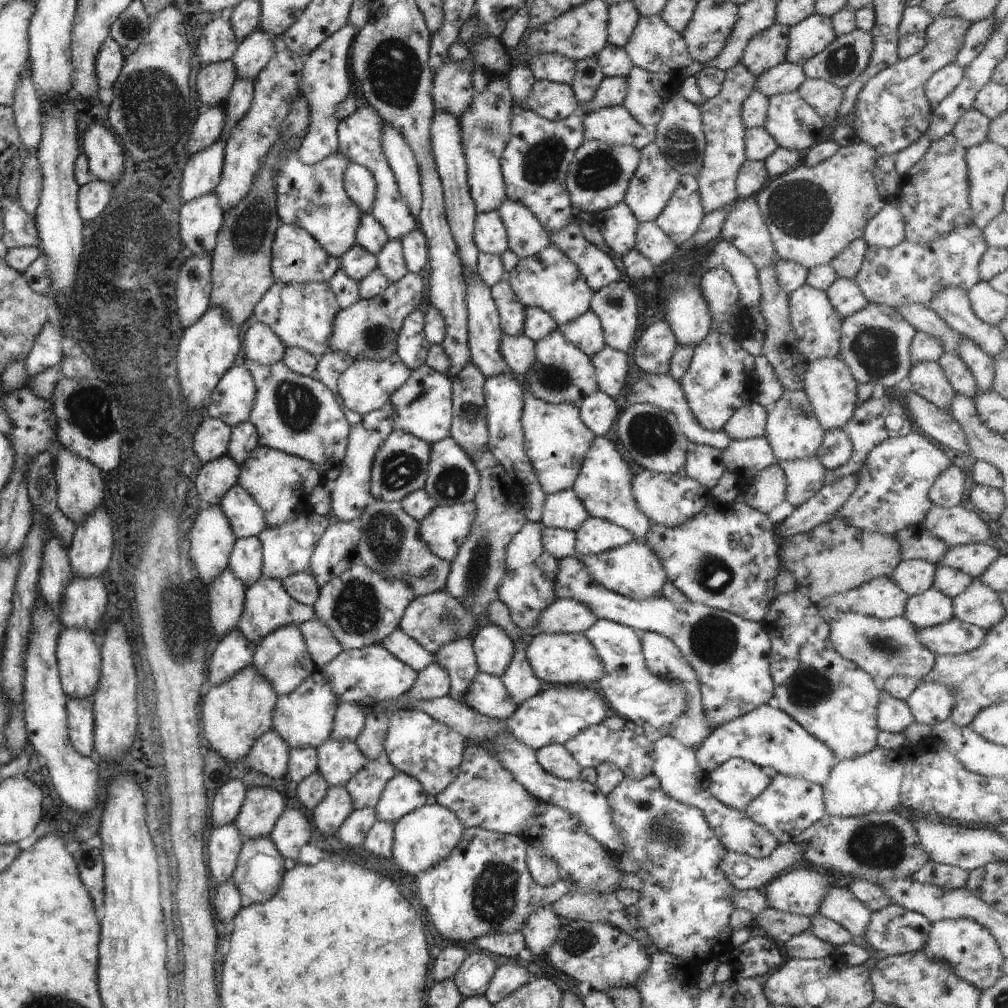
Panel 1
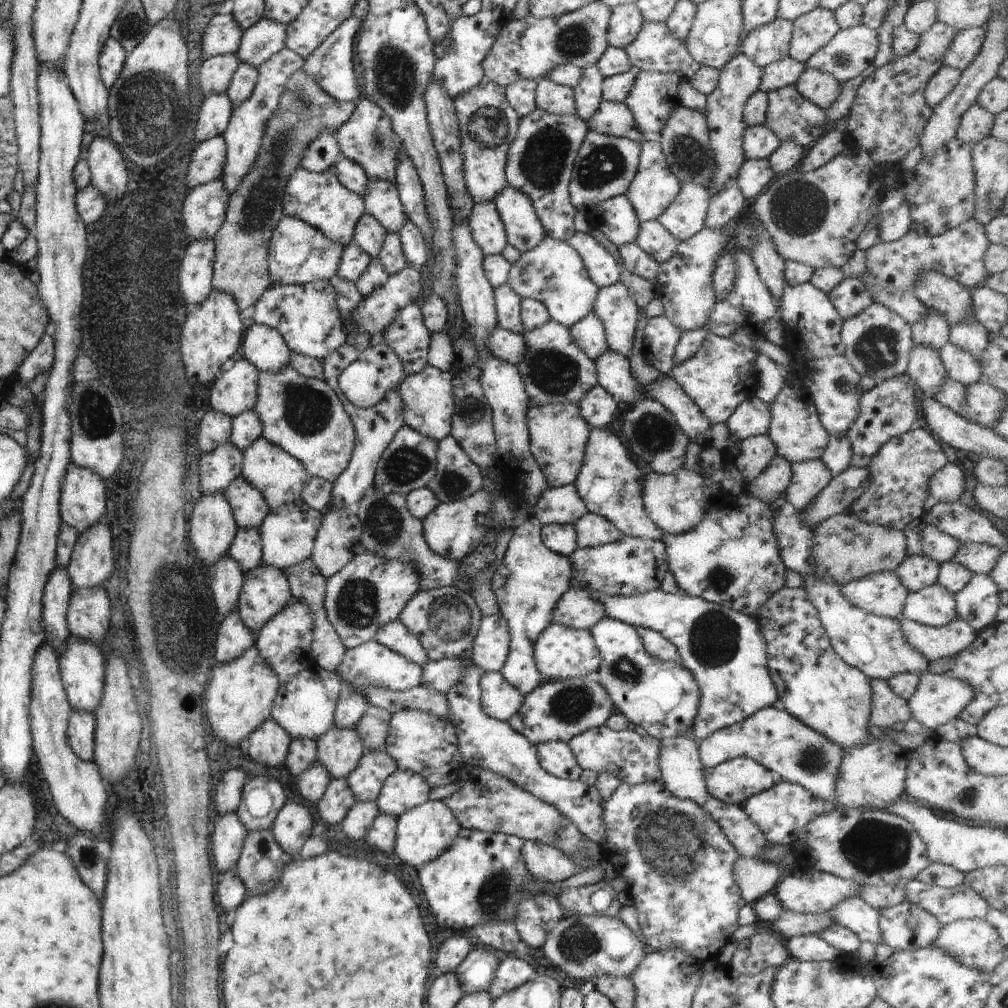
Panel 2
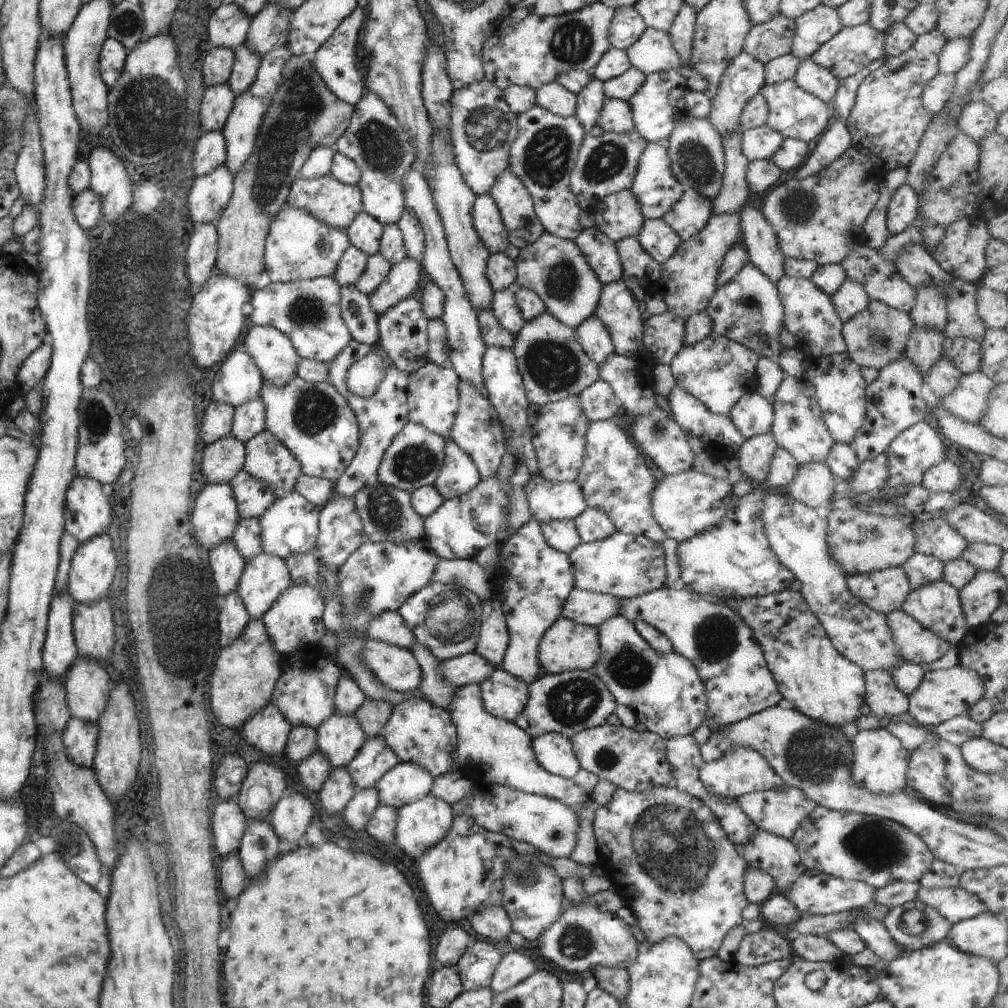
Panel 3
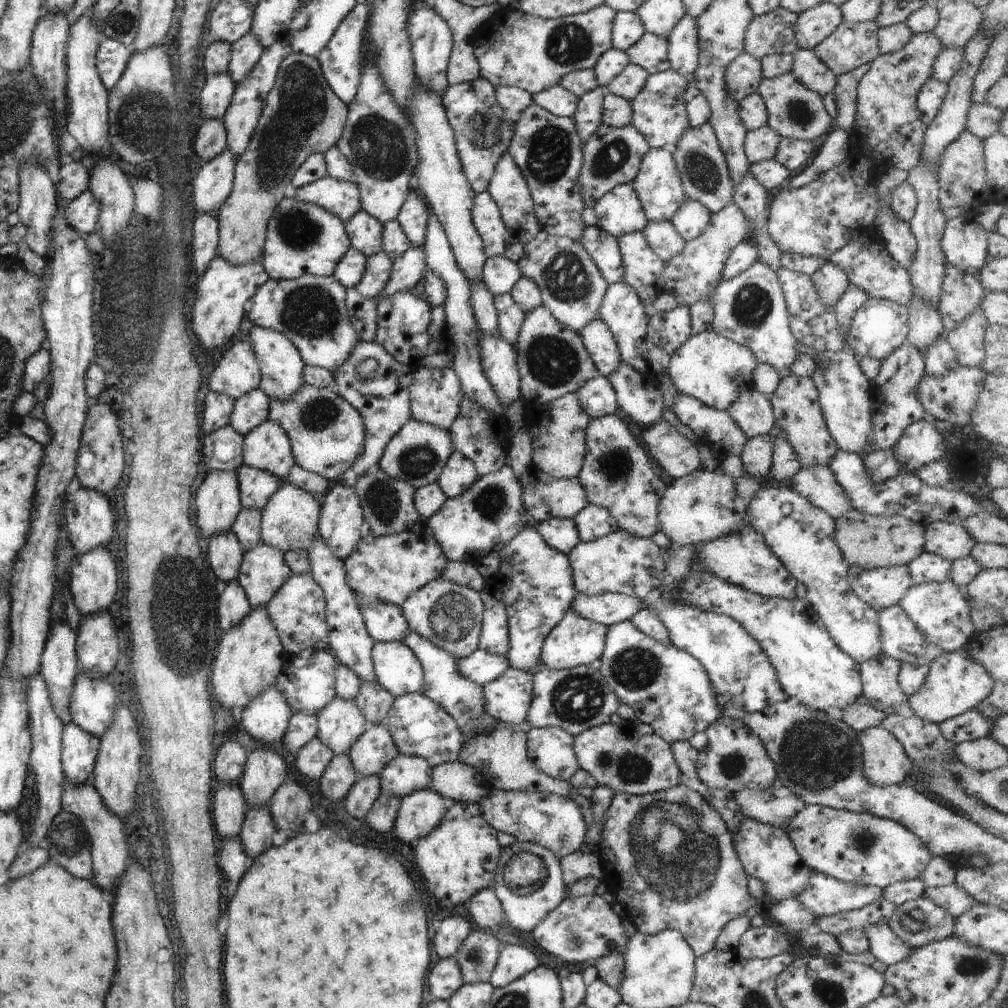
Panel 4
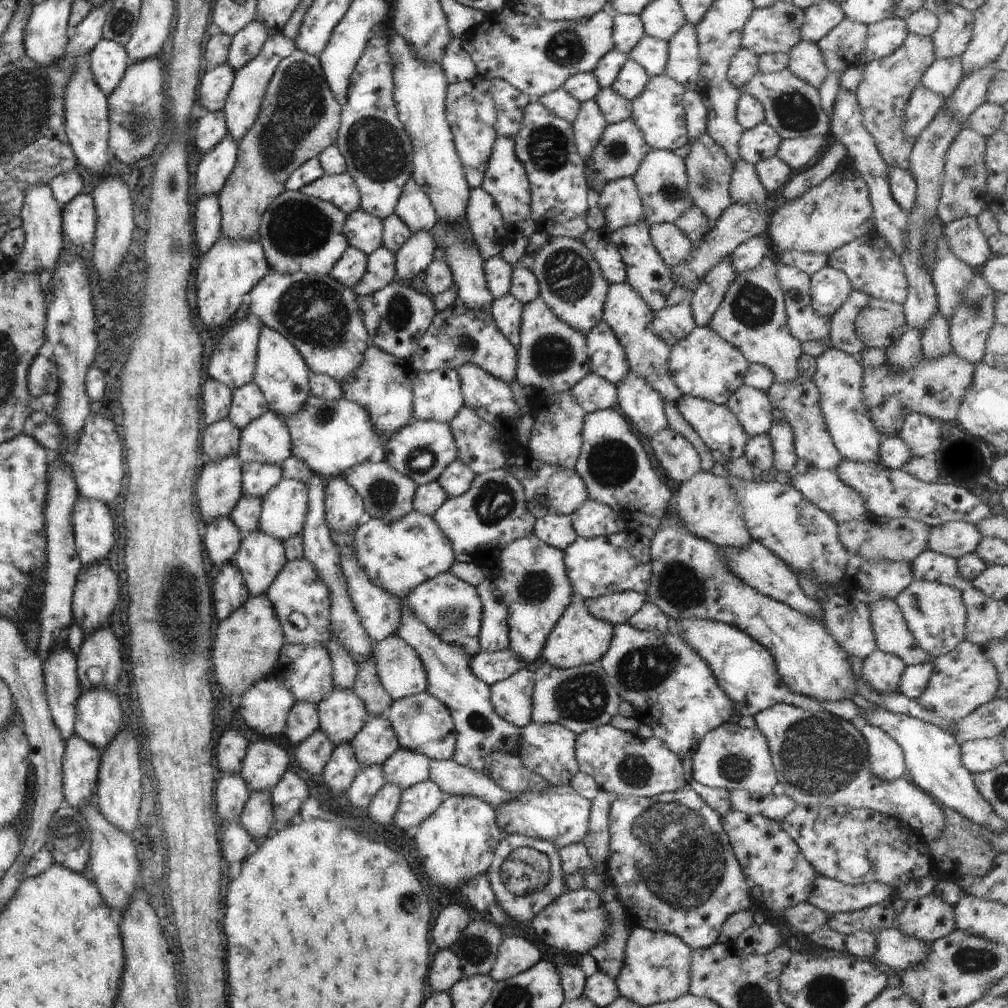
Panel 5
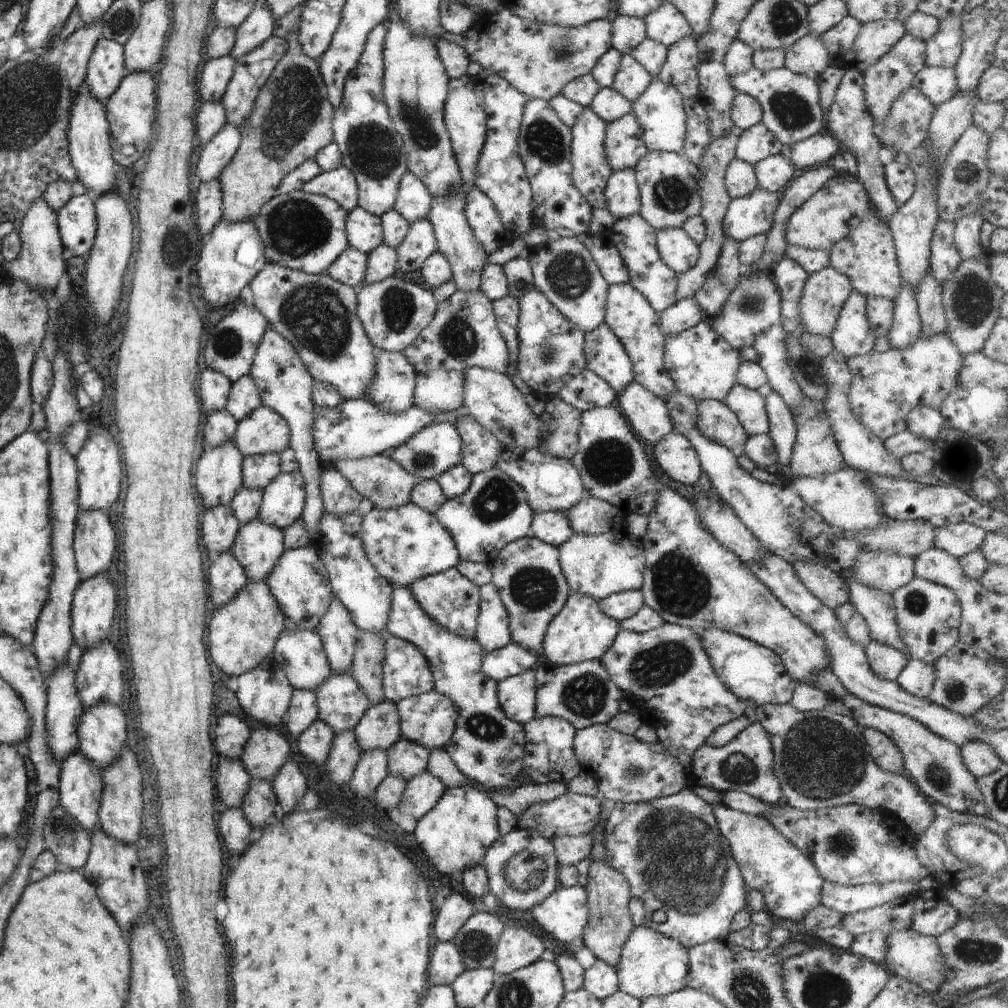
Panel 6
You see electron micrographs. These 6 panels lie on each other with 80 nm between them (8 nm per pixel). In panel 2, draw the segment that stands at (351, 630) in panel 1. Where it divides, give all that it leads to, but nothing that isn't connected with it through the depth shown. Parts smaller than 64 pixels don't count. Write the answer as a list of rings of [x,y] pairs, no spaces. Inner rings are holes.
[[[363,549],[326,580],[322,607],[341,644],[349,650],[373,641],[376,630],[399,618],[405,603],[417,591],[418,575],[414,565],[387,561]]]

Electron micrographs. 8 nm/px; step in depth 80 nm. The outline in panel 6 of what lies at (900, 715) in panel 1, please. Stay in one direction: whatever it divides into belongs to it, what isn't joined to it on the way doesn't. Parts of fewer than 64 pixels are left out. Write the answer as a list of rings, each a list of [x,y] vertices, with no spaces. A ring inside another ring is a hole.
[[[867,642],[864,652],[871,674],[885,681],[895,681],[908,662],[903,652],[879,642]]]

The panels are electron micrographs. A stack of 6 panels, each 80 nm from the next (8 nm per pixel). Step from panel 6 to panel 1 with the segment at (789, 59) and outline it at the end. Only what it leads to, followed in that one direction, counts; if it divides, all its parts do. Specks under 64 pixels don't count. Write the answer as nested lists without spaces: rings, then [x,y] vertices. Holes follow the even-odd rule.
[[[820,78],[805,79],[796,92],[821,117],[824,126],[835,124],[843,100],[843,91],[839,87]]]

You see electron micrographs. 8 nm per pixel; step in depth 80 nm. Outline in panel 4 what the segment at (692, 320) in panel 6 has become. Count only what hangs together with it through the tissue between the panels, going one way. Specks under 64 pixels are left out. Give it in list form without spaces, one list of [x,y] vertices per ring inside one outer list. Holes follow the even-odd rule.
[[[675,307],[648,317],[646,338],[671,356],[690,336],[688,310]]]

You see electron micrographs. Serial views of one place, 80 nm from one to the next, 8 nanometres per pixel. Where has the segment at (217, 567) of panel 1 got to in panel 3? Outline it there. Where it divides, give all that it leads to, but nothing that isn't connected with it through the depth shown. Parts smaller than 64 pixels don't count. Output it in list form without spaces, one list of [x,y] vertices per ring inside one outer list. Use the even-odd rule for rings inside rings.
[[[228,483],[220,485],[201,484],[193,498],[189,513],[191,534],[201,550],[210,549],[229,540],[238,523],[236,502]]]

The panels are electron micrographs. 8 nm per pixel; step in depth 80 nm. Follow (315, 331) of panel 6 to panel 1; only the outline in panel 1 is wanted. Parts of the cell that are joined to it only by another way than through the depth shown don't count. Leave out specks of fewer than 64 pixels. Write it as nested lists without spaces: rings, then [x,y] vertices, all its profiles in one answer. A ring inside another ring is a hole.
[[[275,281],[255,303],[252,316],[266,324],[285,347],[300,348],[317,359],[327,350],[332,320],[339,309],[327,281],[295,284]]]

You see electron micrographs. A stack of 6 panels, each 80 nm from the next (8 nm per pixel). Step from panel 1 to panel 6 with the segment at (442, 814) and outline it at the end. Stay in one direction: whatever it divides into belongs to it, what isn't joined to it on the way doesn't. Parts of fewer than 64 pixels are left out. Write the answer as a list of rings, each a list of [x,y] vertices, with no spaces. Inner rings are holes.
[[[423,770],[417,776],[413,776],[411,780],[407,780],[401,800],[396,806],[397,810],[417,821],[435,806],[435,802],[446,790],[433,774]]]

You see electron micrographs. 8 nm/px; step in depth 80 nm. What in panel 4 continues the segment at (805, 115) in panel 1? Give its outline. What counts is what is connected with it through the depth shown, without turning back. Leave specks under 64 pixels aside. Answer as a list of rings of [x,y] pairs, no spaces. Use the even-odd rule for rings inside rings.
[[[791,73],[772,79],[761,79],[755,94],[762,98],[766,108],[766,125],[780,137],[817,143],[833,126],[833,119],[823,109],[821,97],[799,84]]]

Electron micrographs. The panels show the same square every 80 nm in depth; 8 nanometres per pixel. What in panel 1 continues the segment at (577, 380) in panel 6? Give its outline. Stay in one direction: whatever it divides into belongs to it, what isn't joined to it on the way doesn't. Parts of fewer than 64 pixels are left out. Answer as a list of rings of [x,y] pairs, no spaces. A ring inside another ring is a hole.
[[[597,390],[579,401],[576,406],[578,407],[579,420],[595,437],[603,437],[614,425],[620,404],[618,400],[609,398]]]

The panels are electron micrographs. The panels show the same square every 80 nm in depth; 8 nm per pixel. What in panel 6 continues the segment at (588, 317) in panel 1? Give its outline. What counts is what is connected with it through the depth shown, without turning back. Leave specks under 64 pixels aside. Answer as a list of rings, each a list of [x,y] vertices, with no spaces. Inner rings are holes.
[[[605,324],[583,333],[583,358],[587,368],[615,394],[633,382],[631,364],[619,340]]]

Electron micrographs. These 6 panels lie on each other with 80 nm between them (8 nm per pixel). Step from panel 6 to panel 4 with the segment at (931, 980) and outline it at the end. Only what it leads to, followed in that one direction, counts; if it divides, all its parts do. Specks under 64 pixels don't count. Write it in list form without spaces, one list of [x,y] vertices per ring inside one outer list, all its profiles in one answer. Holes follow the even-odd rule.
[[[886,924],[869,925],[862,931],[869,943],[869,952],[885,966],[897,964],[913,949],[900,941]]]

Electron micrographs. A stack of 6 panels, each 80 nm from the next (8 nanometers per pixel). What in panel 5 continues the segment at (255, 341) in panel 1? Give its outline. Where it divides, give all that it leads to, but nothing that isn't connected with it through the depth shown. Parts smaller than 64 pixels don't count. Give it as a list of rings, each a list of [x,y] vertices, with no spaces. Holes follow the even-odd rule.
[[[261,326],[259,330],[252,381],[261,391],[269,410],[282,415],[296,415],[310,393],[310,370],[297,349],[285,337],[269,327]]]

